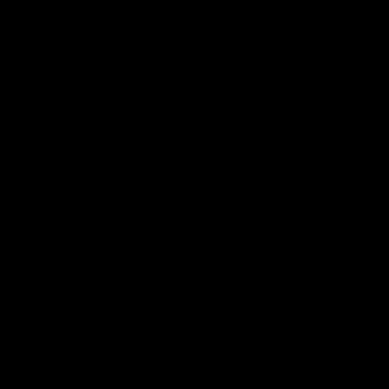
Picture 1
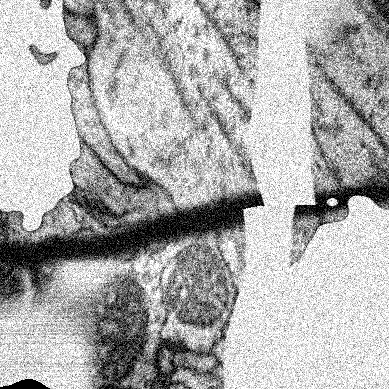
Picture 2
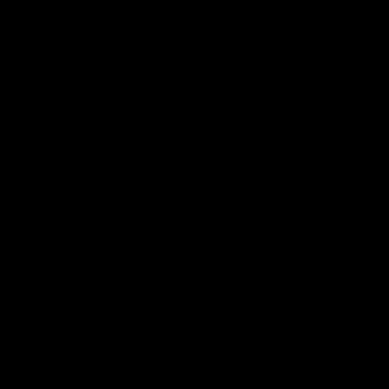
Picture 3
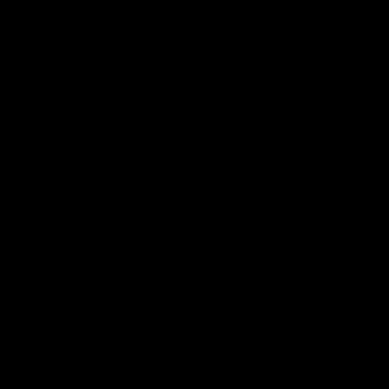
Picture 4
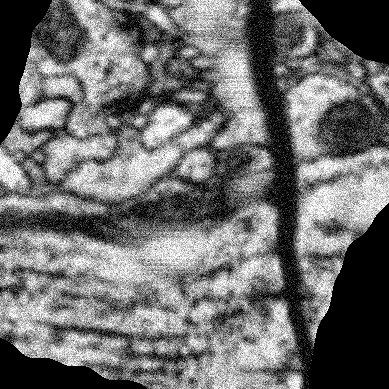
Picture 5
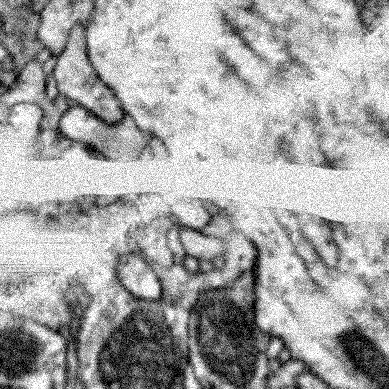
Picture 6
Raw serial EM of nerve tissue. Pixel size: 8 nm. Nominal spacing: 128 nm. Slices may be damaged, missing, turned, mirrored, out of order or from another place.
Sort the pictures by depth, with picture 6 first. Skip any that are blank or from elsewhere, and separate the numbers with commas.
6, 2, 5

